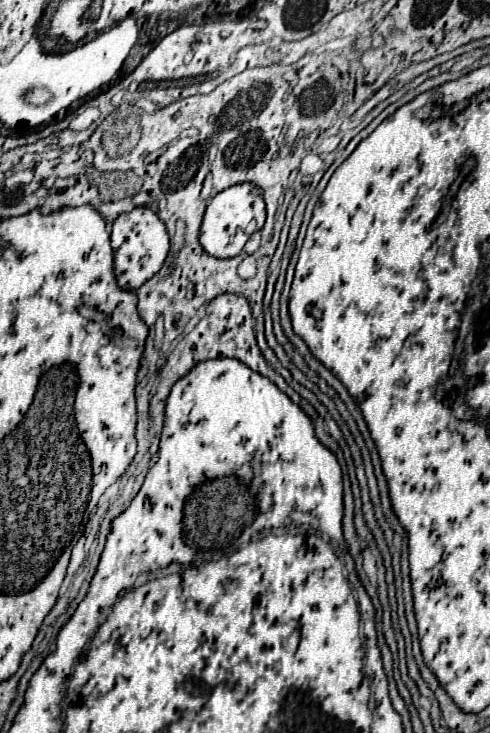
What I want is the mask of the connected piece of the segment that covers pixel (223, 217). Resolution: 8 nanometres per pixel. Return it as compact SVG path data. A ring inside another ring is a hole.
M236 184L230 186L222 192L218 192L206 208L204 220L202 220L202 228L200 228L200 244L202 248L214 256L214 258L232 258L238 256L246 244L246 240L250 238L250 224L256 220L256 228L258 230L264 224L266 218L266 210L264 210L264 200L262 200L262 192L258 186L254 184Z

